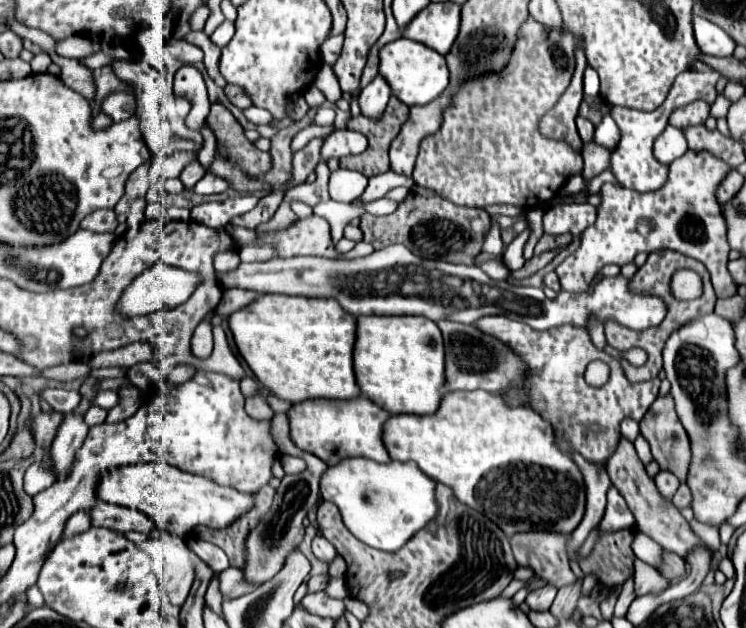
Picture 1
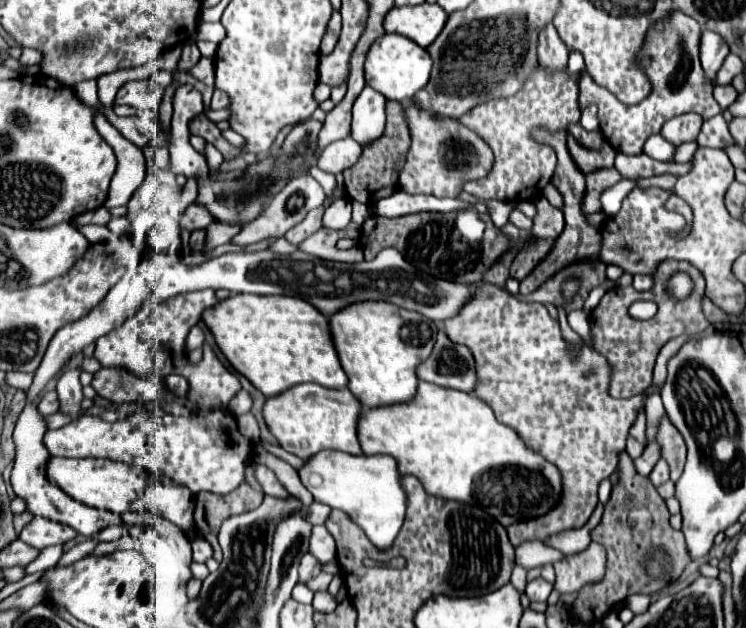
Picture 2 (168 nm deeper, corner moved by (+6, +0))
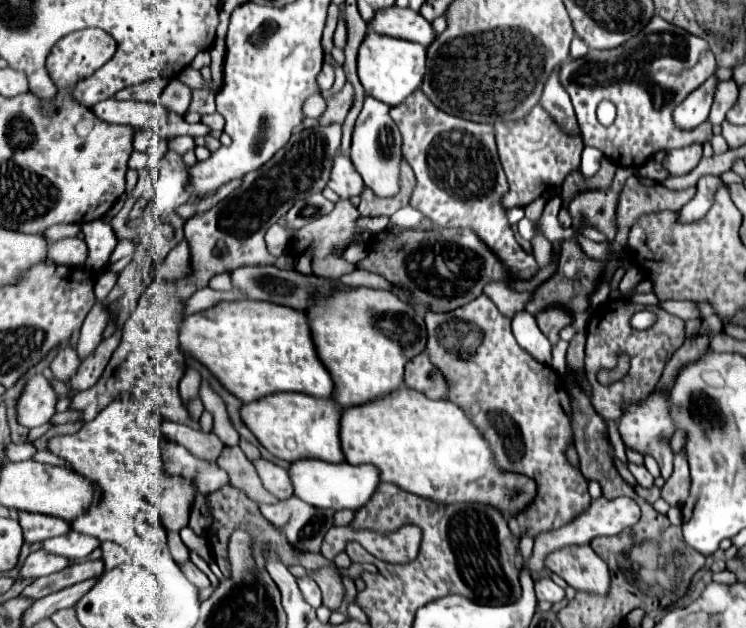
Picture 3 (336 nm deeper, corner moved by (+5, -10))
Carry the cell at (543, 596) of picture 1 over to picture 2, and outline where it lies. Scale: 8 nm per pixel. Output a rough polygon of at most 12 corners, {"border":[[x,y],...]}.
{"border":[[543,578],[527,584],[525,594],[531,602],[545,602],[553,584]]}

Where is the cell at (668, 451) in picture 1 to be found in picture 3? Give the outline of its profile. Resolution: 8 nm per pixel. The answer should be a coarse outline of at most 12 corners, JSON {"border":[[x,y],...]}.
{"border":[[674,456],[674,472],[662,486],[662,498],[682,508],[690,486],[688,460]]}

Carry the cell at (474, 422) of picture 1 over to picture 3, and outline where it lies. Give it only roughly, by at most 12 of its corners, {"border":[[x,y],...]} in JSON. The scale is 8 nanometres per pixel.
{"border":[[396,390],[346,408],[346,462],[438,504],[516,516],[506,472],[450,400]]}

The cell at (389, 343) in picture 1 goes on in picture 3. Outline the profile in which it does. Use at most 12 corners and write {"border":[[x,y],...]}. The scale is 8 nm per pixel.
{"border":[[386,290],[312,304],[344,408],[386,398],[426,352],[422,312]]}

